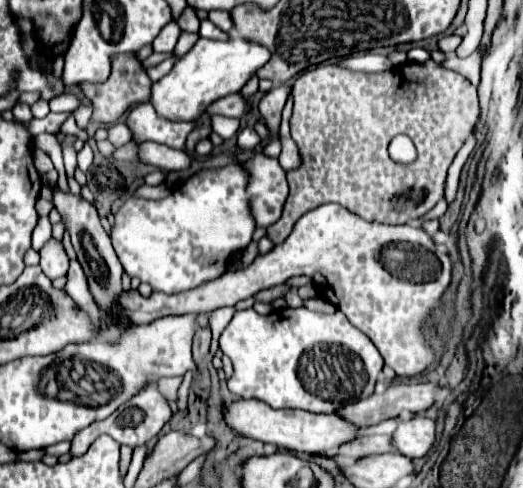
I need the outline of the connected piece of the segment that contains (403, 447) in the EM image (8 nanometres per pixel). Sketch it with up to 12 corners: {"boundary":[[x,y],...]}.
{"boundary":[[435,420],[399,422],[393,448],[425,456],[435,442]]}

